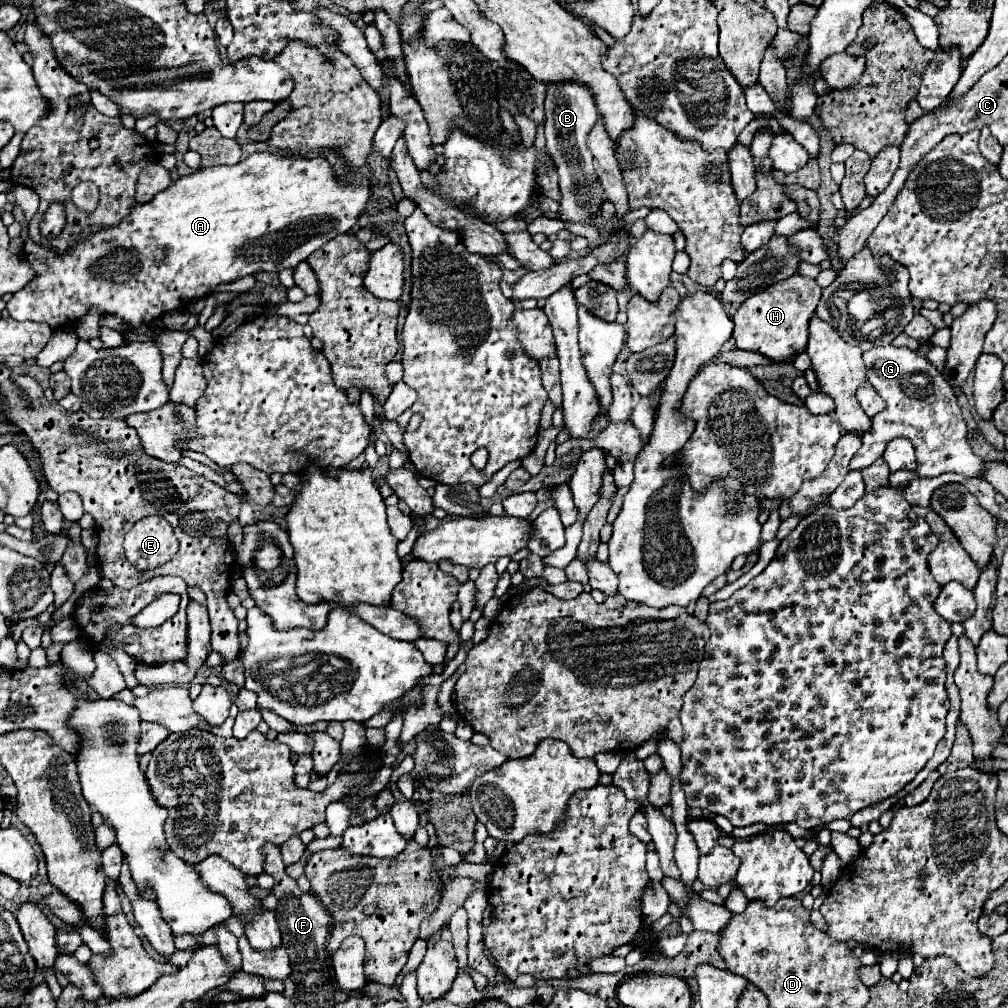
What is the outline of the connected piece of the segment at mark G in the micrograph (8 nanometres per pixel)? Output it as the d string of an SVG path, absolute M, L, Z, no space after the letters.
M890 344L874 346L864 352L864 364L868 382L886 402L886 410L872 418L872 430L862 434L862 448L850 460L848 470L868 468L882 457L890 440L904 437L916 448L920 478L940 476L944 468L950 468L950 472L962 476L984 478L984 462L976 458L968 444L966 424L960 414L960 406L956 404L956 394L944 376L928 362L928 358L922 358L908 348L896 348Z

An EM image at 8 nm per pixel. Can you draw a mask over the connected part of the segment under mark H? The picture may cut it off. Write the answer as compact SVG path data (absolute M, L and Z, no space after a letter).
M794 274L792 278L772 284L764 292L750 296L732 316L736 348L758 352L776 364L790 362L792 356L806 350L808 320L818 306L820 294L822 288L814 278Z

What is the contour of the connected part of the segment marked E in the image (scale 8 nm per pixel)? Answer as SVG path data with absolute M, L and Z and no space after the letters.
M152 515L136 522L134 530L130 530L124 536L124 550L126 550L126 558L130 560L130 564L134 564L138 570L152 570L152 568L166 564L178 552L178 540L168 520L160 515Z

